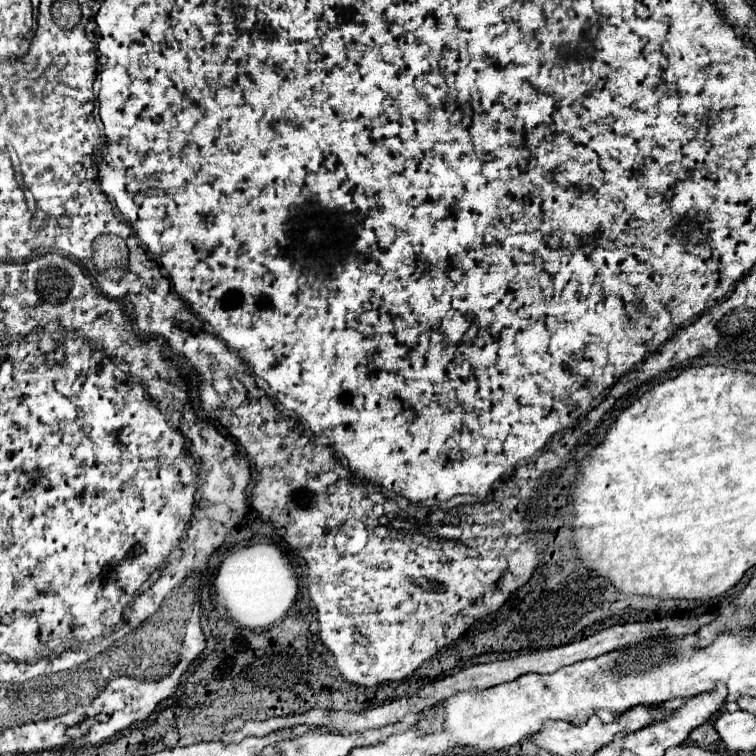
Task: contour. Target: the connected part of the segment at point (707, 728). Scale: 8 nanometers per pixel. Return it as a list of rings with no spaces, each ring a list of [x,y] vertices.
[[[704,722],[700,728],[692,730],[690,740],[694,740],[698,746],[710,746],[710,744],[714,744],[718,740],[718,732],[714,730],[712,722]]]

